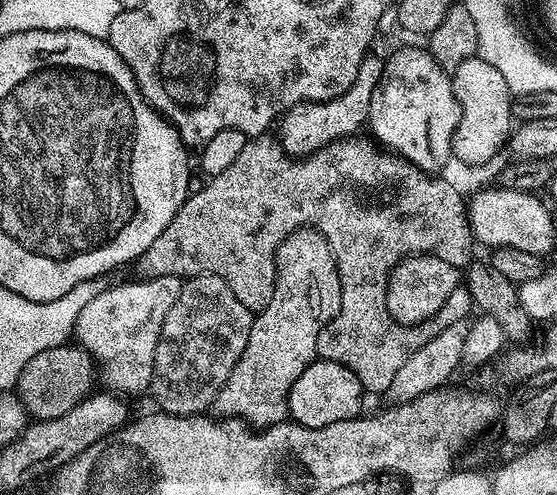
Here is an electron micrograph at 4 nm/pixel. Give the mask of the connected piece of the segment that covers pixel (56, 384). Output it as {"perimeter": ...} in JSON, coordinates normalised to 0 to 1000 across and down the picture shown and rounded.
{"perimeter":[[[122,695],[59,719],[38,752],[31,794],[57,846],[72,853],[102,848],[102,840],[117,840],[124,824],[138,824],[138,816],[154,808],[165,794],[171,764],[174,772],[174,731],[162,709],[140,695]]]}

